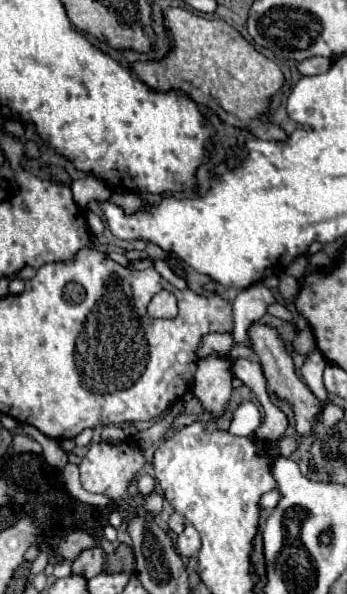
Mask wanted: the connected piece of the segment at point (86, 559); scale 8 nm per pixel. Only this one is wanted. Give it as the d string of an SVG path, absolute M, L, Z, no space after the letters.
M100 545L82 551L74 563L72 563L72 573L84 575L84 577L94 577L104 569L104 549Z

